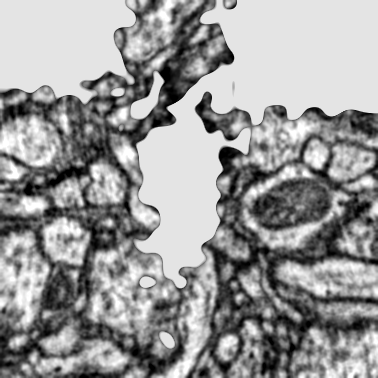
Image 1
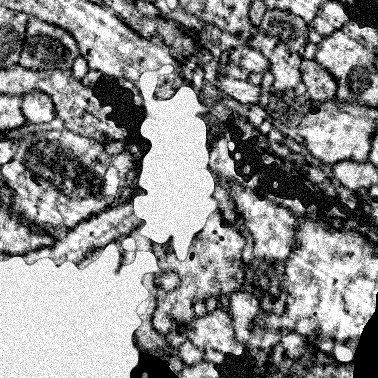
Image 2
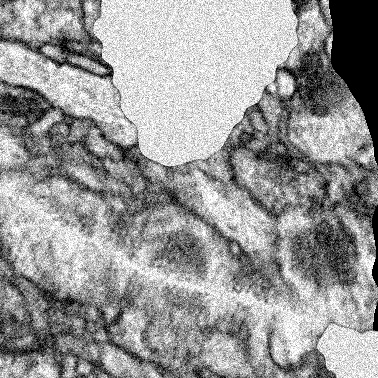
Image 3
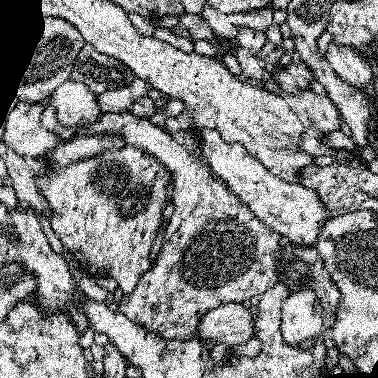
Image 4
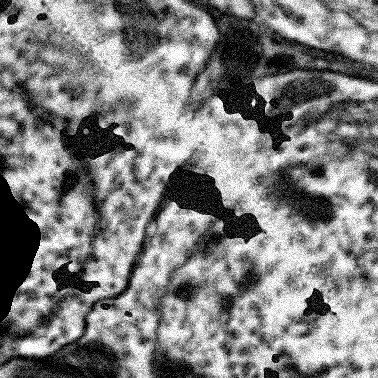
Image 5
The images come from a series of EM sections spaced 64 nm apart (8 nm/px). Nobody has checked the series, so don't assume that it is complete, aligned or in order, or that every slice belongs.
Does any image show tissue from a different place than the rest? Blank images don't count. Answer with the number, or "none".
5

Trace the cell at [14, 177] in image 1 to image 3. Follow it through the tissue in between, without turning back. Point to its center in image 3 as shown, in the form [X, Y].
[341, 180]

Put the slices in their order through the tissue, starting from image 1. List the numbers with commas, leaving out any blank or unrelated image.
1, 2, 3, 4

